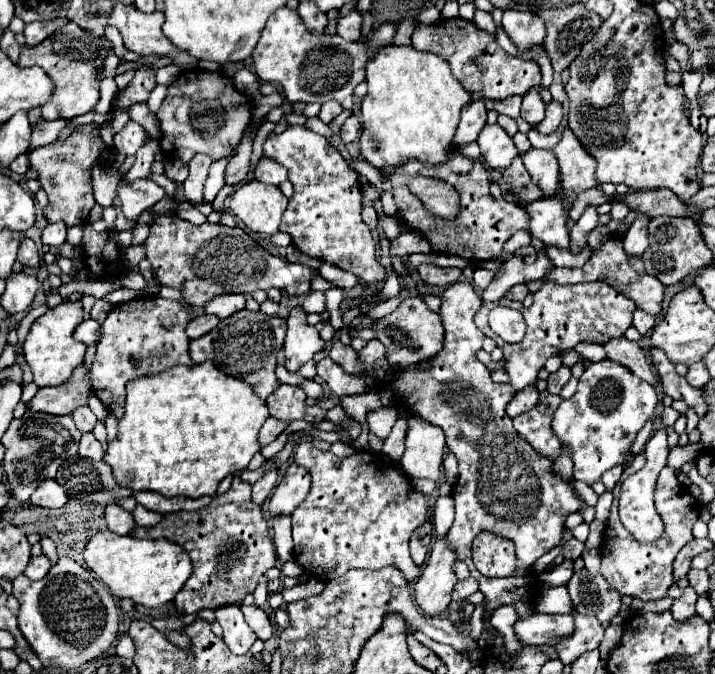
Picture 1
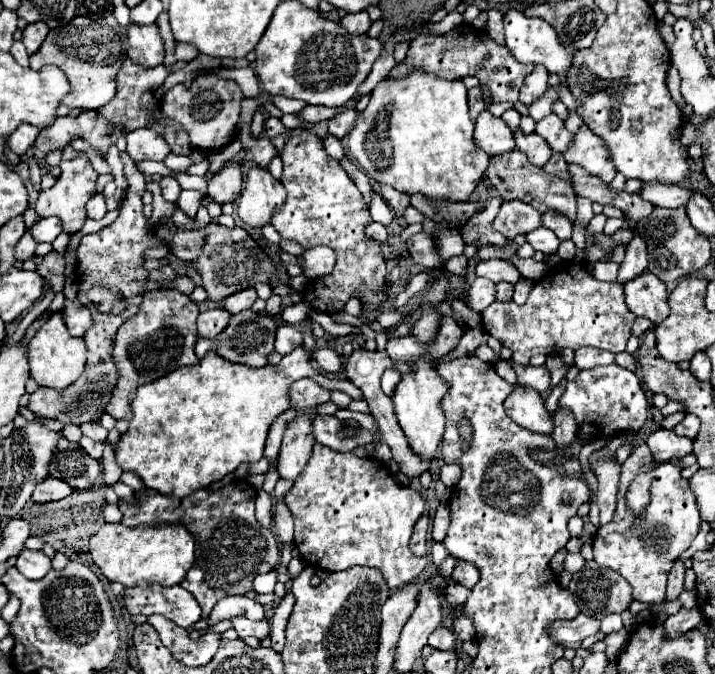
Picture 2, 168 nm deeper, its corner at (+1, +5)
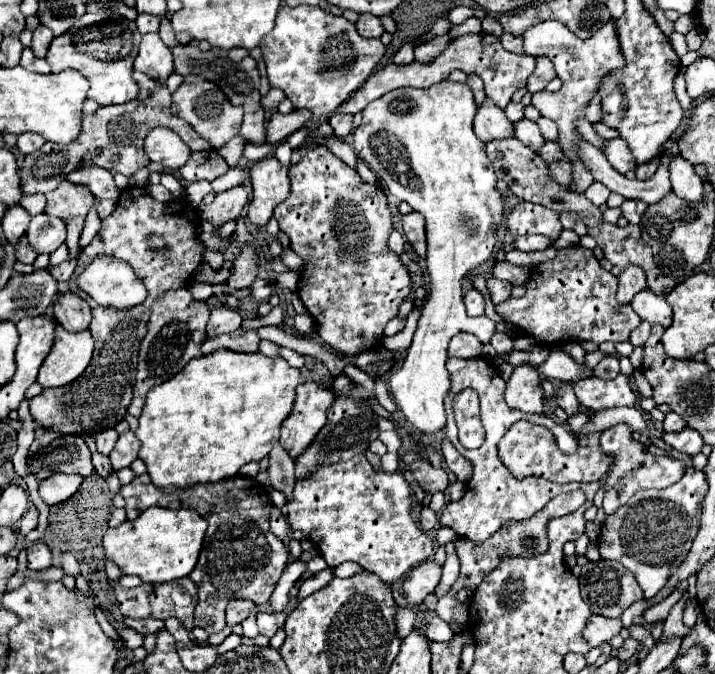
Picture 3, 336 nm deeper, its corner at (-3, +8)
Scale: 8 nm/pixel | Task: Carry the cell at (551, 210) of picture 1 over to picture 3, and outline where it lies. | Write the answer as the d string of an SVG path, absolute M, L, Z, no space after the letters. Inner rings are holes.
M563 211L561 213L561 223L565 229L571 229L575 231L577 235L587 235L587 225L583 223L583 219L577 215L577 213L571 213L571 211Z

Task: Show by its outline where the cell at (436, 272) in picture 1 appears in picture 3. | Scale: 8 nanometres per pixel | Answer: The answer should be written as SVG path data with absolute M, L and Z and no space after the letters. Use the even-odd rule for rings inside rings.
M409 213L409 215L403 215L401 219L403 223L403 231L405 231L405 237L407 241L411 243L413 251L421 257L425 257L425 249L427 249L427 243L425 243L425 219L423 215L419 213Z

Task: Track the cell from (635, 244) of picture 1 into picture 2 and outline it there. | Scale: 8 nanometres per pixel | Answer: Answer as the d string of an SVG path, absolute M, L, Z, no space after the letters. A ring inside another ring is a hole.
M633 230L633 236L631 242L627 244L627 254L625 254L625 260L621 262L621 268L619 268L619 282L627 282L631 278L635 278L637 274L641 274L643 270L647 270L647 248L645 248L645 242L643 238L639 238L637 230Z

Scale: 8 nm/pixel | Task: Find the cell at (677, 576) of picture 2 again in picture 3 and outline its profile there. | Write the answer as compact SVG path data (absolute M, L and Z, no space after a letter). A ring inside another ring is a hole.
M687 593L683 595L683 599L671 609L669 617L663 623L663 635L661 639L673 639L673 637L685 637L693 627L687 627L683 623L683 605L687 601Z

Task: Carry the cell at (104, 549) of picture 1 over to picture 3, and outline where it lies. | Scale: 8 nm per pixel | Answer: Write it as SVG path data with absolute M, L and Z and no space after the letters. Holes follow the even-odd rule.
M149 507L135 521L125 521L109 529L103 537L105 555L113 559L127 575L135 575L149 583L167 583L187 577L199 557L207 521L195 509Z

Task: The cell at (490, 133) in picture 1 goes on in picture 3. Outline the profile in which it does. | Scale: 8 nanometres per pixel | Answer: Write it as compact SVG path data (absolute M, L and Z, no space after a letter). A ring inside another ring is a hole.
M485 99L477 107L477 115L473 121L475 135L487 143L489 139L505 139L513 137L513 123L505 117L505 111L499 109L491 99Z

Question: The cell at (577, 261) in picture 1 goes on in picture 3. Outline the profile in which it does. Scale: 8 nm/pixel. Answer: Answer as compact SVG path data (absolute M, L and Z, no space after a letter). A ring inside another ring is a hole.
M523 235L523 237L517 237L513 241L513 247L517 251L525 251L525 253L531 253L531 251L543 251L547 247L551 247L553 243L549 239L543 239L543 235Z

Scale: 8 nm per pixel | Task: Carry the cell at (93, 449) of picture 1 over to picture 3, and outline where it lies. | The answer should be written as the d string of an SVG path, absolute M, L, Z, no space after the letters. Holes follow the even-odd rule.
M101 453L93 455L93 467L95 467L95 473L99 473L103 479L107 479L113 473L113 467L111 467L109 459L105 455L101 455Z

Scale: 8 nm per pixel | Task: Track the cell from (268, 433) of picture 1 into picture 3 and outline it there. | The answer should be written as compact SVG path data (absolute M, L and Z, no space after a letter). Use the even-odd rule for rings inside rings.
M279 443L273 447L273 451L269 453L269 479L271 479L271 487L281 491L285 495L285 499L289 501L293 497L293 487L295 487L295 463L293 459L287 455L287 451L283 451L283 447L279 447Z

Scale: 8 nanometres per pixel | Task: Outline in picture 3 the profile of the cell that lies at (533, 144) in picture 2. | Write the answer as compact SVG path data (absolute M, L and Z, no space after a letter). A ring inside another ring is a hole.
M525 117L519 123L515 123L515 137L521 143L525 143L529 149L533 149L533 151L537 151L545 143L545 139L543 139L537 123L533 123L533 121L525 119Z

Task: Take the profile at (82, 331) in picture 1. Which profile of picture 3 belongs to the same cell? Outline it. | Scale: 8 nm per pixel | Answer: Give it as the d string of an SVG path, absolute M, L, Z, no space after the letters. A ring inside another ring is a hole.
M75 293L59 295L51 313L67 331L83 331L91 323L89 303Z

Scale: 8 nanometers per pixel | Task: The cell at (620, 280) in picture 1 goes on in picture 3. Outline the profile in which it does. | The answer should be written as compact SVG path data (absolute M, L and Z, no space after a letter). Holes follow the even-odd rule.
M645 289L639 295L635 295L635 299L631 301L631 307L643 321L649 321L651 325L657 323L665 329L671 325L673 311L663 295L655 295L649 289Z

